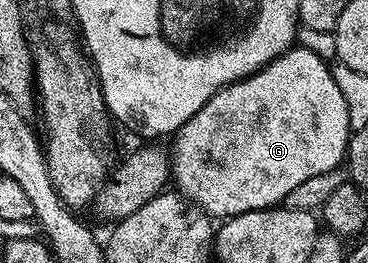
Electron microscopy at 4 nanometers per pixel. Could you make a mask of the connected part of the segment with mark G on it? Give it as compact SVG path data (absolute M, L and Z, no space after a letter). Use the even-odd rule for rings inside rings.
M300 46L289 47L262 70L214 93L214 97L171 136L171 182L179 194L191 199L213 220L223 221L232 215L264 211L283 204L302 181L310 181L310 177L318 177L318 173L337 170L345 162L348 136L352 131L346 97L342 97L342 89L338 89L334 81L330 63L318 52Z

